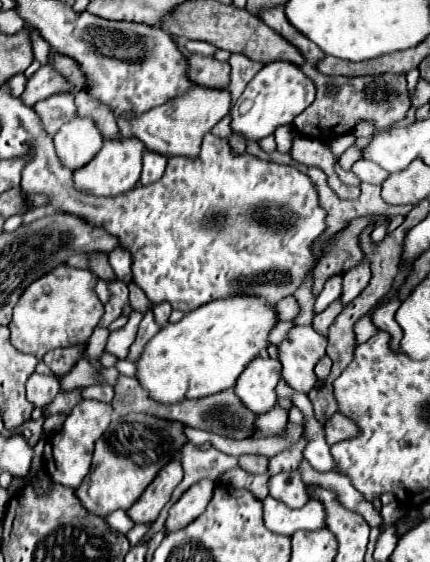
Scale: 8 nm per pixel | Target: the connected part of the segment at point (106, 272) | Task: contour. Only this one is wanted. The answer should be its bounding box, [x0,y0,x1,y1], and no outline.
[88,254,116,282]

